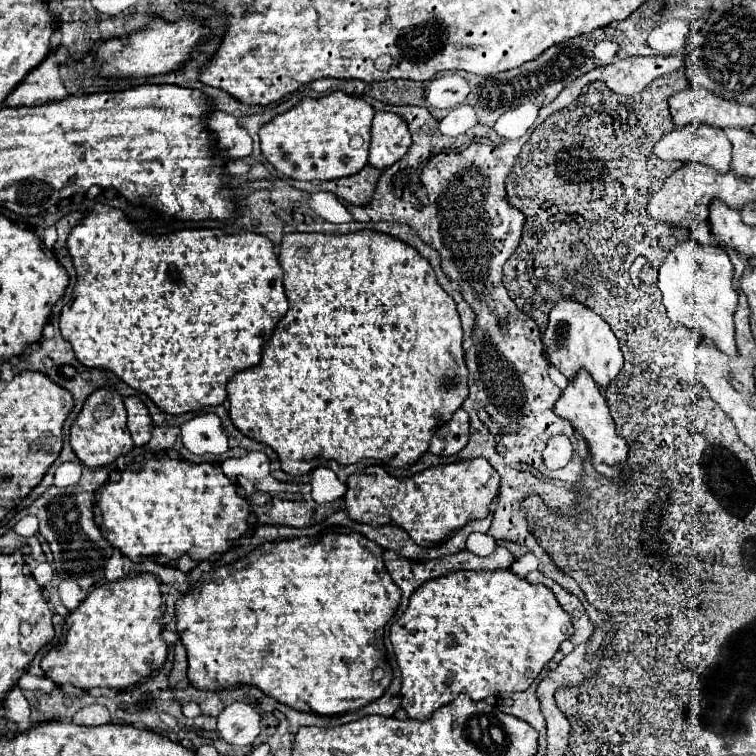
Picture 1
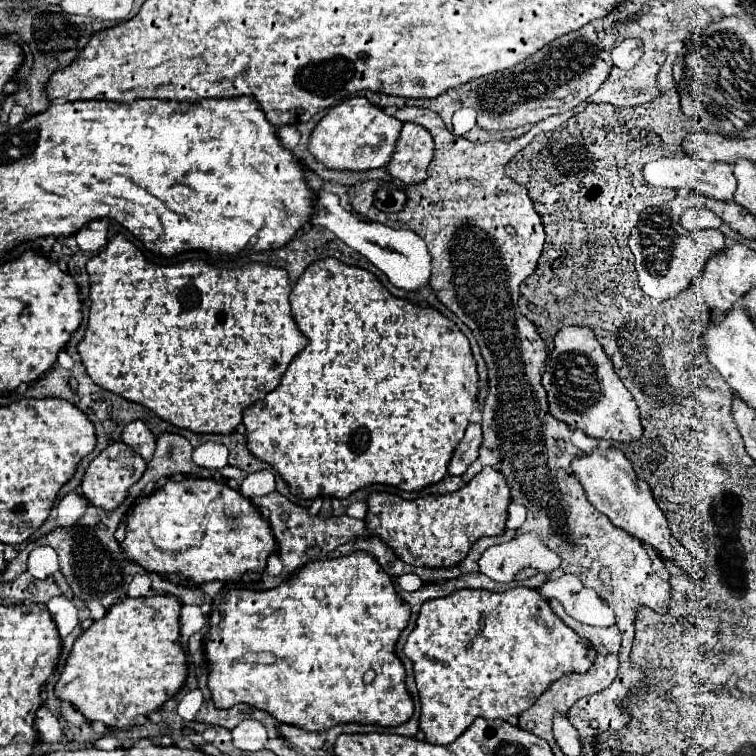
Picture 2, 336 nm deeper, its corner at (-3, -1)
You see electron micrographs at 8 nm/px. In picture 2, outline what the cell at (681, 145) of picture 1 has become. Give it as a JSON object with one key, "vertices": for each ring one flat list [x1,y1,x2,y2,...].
{"vertices":[[680,152,672,158,660,158,652,160,644,168,646,180,650,180,652,186,662,186,662,188,688,188,696,190,704,196,716,198,716,200,732,200,734,188,736,188,736,176,732,172,732,164,728,162,702,162,696,160,694,156,688,156,688,152]]}

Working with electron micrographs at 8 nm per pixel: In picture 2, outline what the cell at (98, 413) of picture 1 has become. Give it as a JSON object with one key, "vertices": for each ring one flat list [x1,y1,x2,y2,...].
{"vertices":[[116,440,116,442,110,442,110,446,106,446,106,450,100,452,88,464,80,488,94,506,114,510,118,504,122,504,122,500,126,498,126,490,144,474,144,470,146,470,146,460,138,456,128,444,124,444,122,440]]}

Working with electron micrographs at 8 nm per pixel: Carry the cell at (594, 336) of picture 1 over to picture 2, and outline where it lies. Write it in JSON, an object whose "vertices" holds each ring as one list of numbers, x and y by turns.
{"vertices":[[566,326,554,336,554,350,542,374,542,384,548,392,552,416,570,428,612,442,630,442,642,436,638,406,588,326]]}

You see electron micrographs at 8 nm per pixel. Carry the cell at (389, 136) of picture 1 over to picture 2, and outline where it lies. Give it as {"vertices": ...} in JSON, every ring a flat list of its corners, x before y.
{"vertices":[[406,122,400,130,392,160,386,170,404,184,416,184,426,178,426,168,434,156,432,136,426,128]]}

